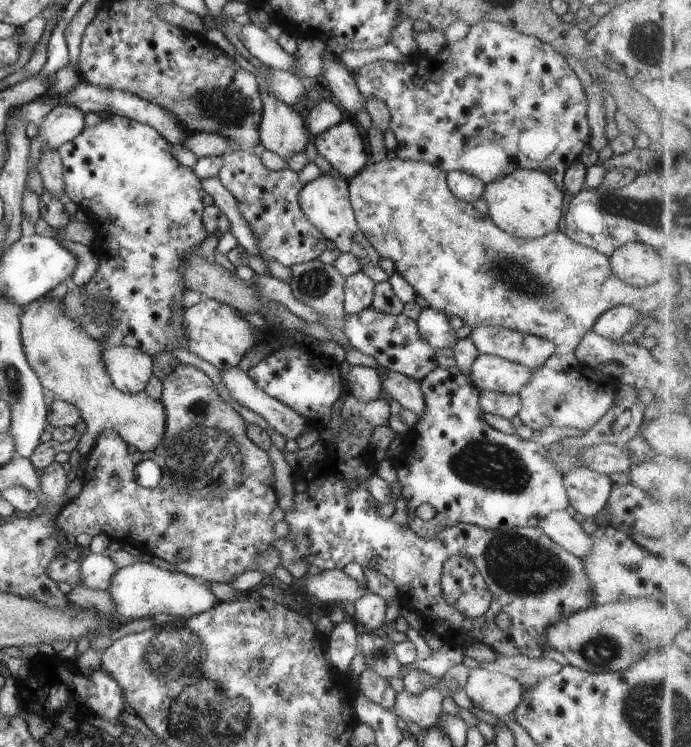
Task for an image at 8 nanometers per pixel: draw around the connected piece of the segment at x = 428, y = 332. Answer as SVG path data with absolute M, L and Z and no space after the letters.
M428 307L422 309L420 316L415 321L418 324L420 336L432 348L442 350L450 348L450 346L454 347L457 343L456 330L454 330L449 317L444 312Z

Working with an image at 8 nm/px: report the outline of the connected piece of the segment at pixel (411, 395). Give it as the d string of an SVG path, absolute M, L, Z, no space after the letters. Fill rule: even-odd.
M378 369L383 394L400 404L404 409L412 410L418 418L424 414L424 394L420 382L412 380L403 374Z

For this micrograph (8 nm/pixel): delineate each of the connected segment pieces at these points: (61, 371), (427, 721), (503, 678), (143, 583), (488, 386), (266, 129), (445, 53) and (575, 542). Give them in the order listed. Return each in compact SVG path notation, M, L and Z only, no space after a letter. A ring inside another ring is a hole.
M49 293L26 305L20 316L20 334L24 356L40 384L48 392L53 392L55 398L80 410L86 432L81 436L75 453L86 458L96 436L104 430L116 432L132 450L148 452L160 446L166 432L166 411L162 402L145 392L128 394L114 388L102 362L101 344L92 340L78 322L64 316L60 302L62 298L53 298Z
M430 686L419 695L412 695L407 690L396 694L394 713L403 724L413 724L426 730L436 726L442 711L442 690L440 686Z
M486 669L470 671L463 691L476 708L504 719L524 700L524 688L515 678Z
M140 561L132 566L120 568L120 572L112 576L108 592L116 604L118 617L123 621L171 615L190 618L212 610L218 604L218 599L212 593L210 586L205 585L203 580Z
M479 354L470 368L470 378L480 390L518 395L536 370L497 356Z
M259 88L264 108L259 128L260 144L282 156L284 160L298 153L304 153L311 135L305 125L304 117L300 116L292 106L272 98L266 92L268 88Z
M482 20L480 24L470 27L470 31L464 38L448 44L438 54L430 56L423 51L417 51L413 55L403 56L399 63L393 63L386 60L374 61L353 71L354 82L360 94L366 98L376 98L382 100L391 114L390 129L397 141L395 150L398 159L403 161L422 161L442 172L462 171L477 176L484 184L490 184L492 180L500 180L508 174L512 174L516 169L532 169L542 171L551 176L555 181L560 192L565 193L563 178L566 169L576 160L579 160L580 154L585 143L589 140L589 125L587 118L588 98L584 88L578 79L574 70L570 68L566 59L556 52L552 44L548 44L535 36L528 36L521 32L516 32L512 28L502 26L498 22L491 20Z
M567 509L550 512L537 527L550 540L580 559L588 556L592 550L592 538Z

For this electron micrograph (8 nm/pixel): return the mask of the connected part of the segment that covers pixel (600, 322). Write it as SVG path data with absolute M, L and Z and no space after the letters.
M615 306L598 317L592 326L592 332L598 336L617 341L622 339L626 332L632 330L638 324L640 316L643 315L643 313L629 306Z

